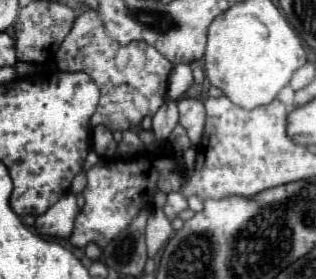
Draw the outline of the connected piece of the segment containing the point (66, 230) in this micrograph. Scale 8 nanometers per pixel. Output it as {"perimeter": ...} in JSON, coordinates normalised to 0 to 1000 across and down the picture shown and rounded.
{"perimeter":[[[209,692],[196,699],[196,713],[184,713],[184,728],[171,728],[171,742],[158,742],[139,771],[114,778],[108,821],[139,849],[212,857],[228,835],[241,771],[241,706],[234,692]]]}

